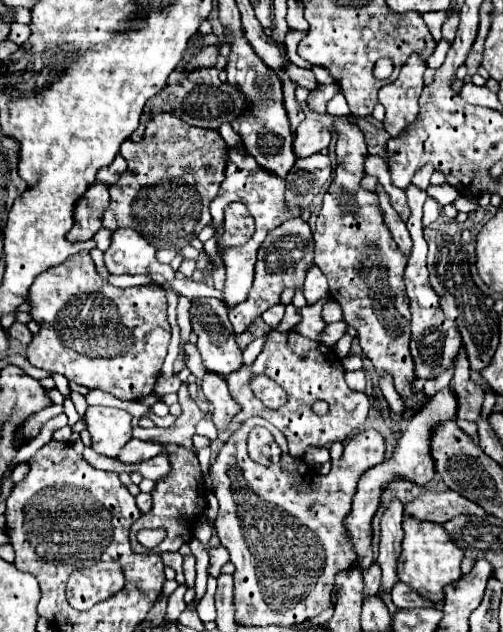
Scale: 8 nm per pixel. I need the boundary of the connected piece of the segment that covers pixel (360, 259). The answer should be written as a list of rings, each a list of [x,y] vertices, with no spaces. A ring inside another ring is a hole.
[[[335,117],[335,127],[337,167],[315,223],[315,265],[329,279],[329,297],[341,305],[343,321],[357,329],[361,349],[371,359],[377,375],[393,375],[395,389],[401,395],[405,409],[411,409],[419,401],[425,401],[425,395],[423,391],[411,391],[415,381],[409,351],[411,313],[403,283],[407,259],[385,227],[383,215],[377,207],[377,195],[361,187],[365,159],[369,155],[363,133],[359,127],[351,125],[347,117]]]

